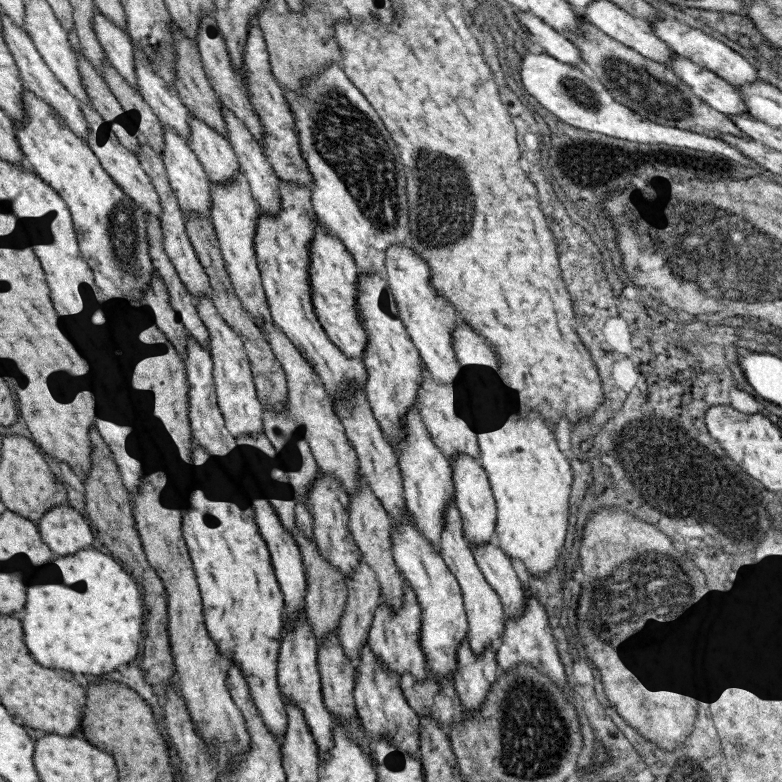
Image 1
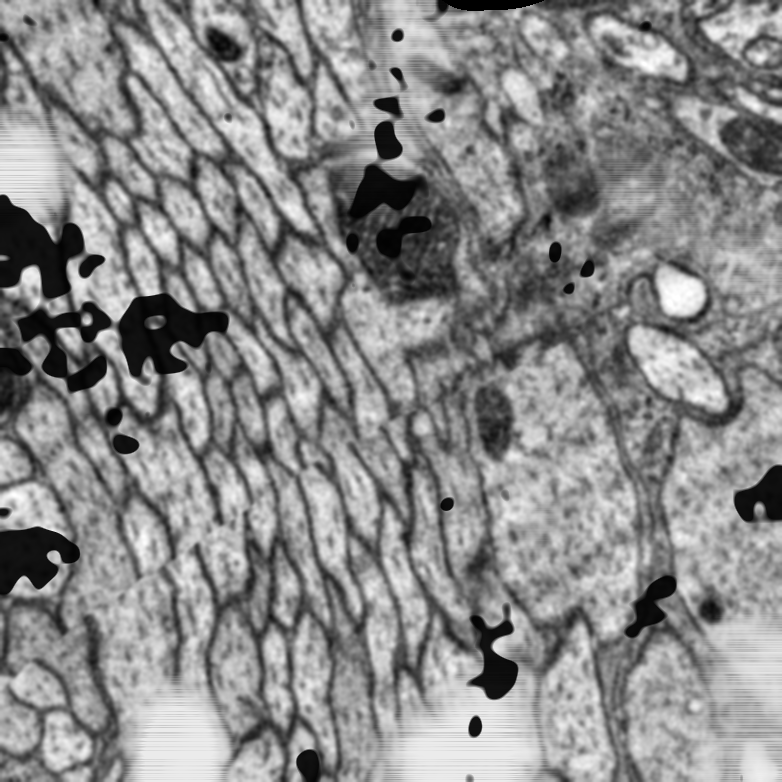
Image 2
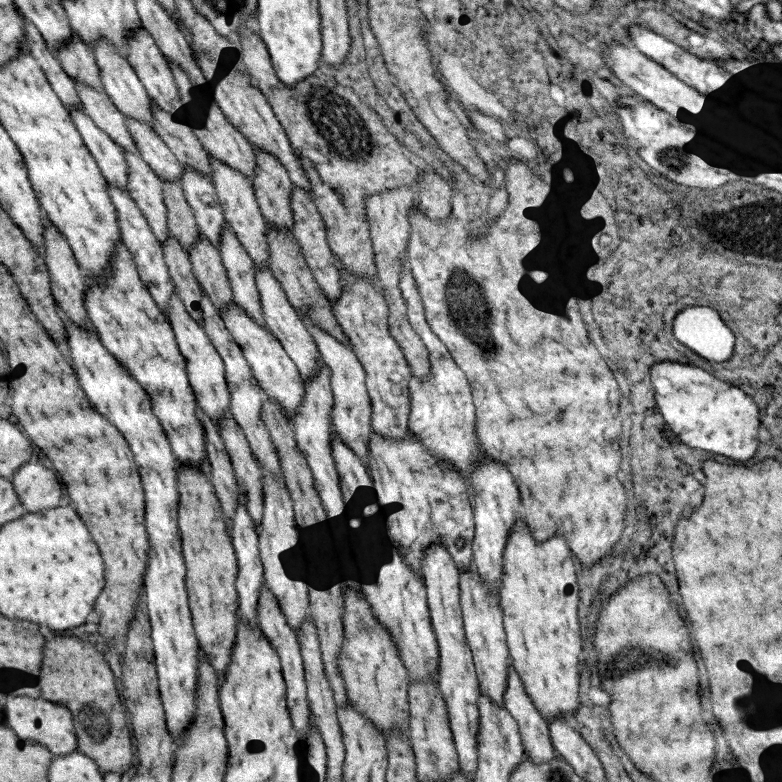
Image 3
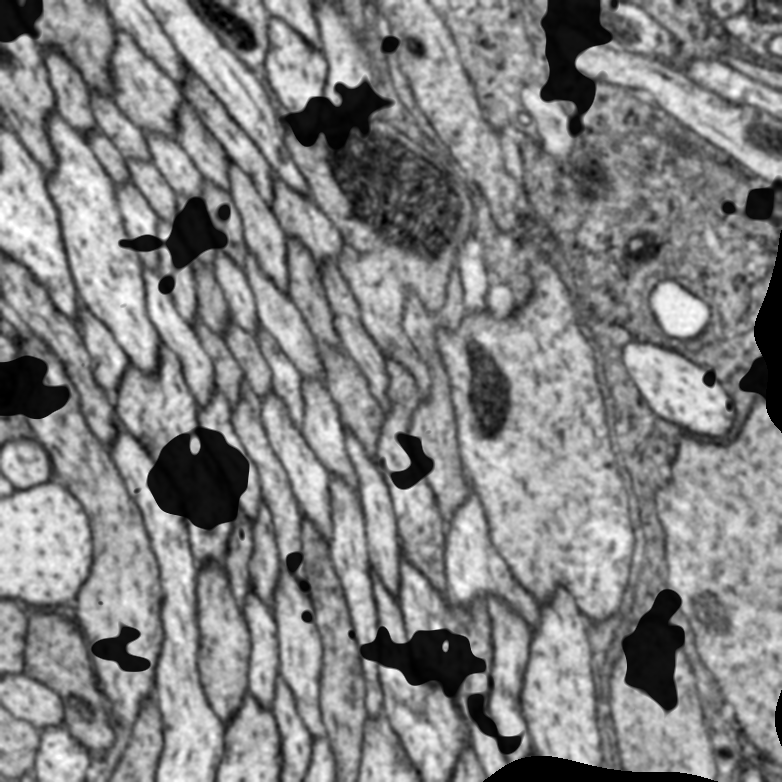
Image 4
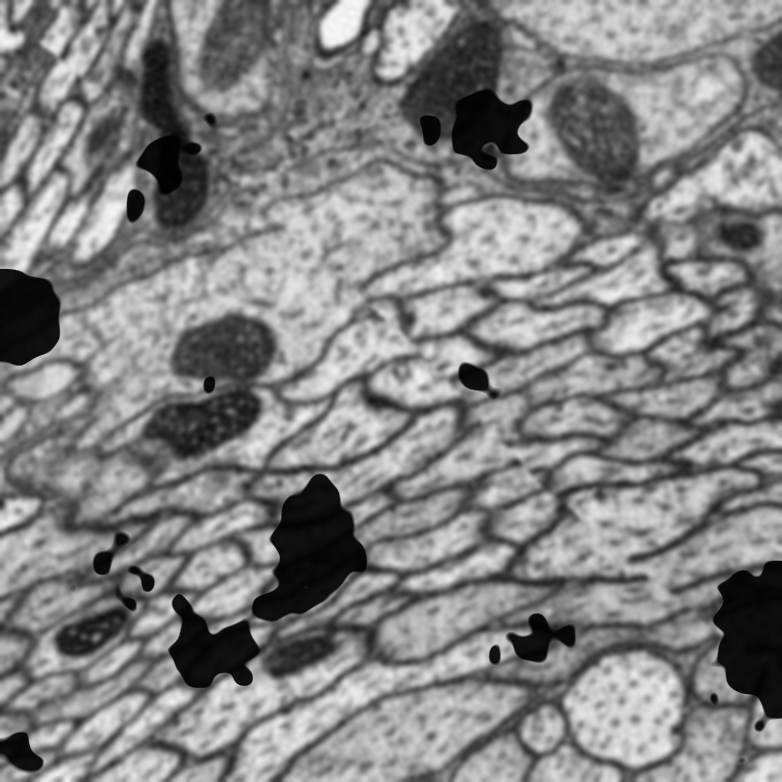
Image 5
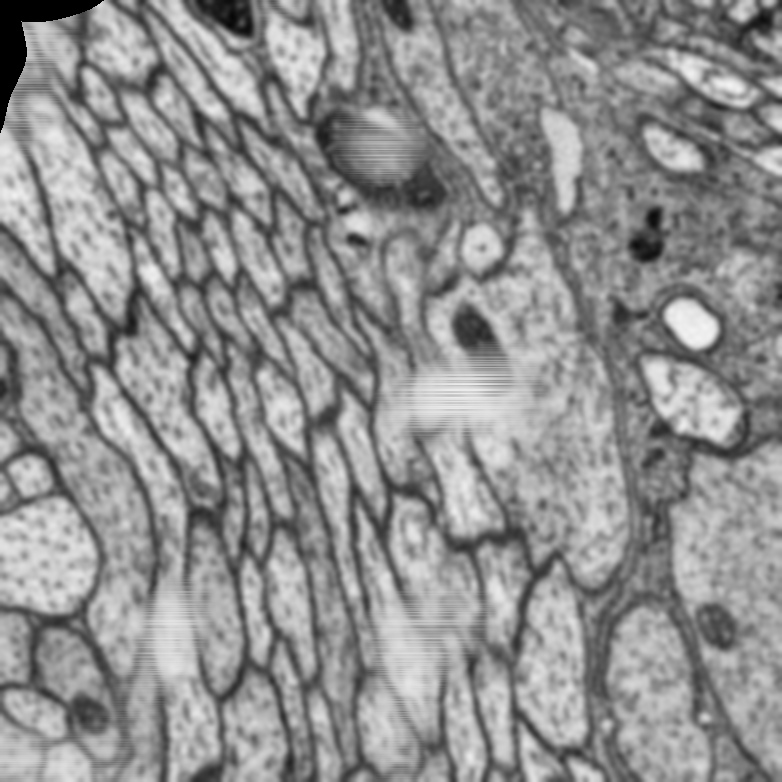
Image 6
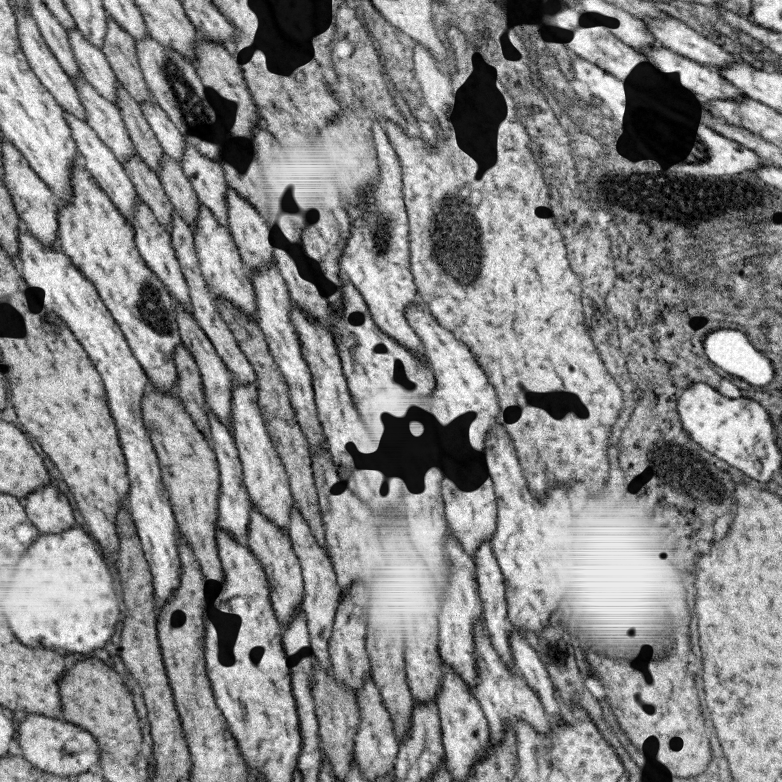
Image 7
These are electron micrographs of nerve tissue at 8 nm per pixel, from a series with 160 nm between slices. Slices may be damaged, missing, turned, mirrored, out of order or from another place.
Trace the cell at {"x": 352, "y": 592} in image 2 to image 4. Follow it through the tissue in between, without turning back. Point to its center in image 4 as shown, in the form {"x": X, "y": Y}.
{"x": 309, "y": 483}

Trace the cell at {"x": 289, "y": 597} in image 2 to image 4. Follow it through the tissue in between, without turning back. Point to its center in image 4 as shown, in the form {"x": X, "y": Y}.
{"x": 263, "y": 565}

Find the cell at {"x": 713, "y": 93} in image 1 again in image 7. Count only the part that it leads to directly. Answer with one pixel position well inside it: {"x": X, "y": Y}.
{"x": 759, "y": 119}

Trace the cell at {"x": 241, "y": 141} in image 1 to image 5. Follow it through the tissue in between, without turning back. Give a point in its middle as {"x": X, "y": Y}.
{"x": 205, "y": 532}

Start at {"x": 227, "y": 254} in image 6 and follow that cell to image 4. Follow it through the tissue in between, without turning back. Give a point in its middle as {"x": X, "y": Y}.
{"x": 238, "y": 295}

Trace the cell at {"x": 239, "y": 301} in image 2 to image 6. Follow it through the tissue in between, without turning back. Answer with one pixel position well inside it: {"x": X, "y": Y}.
{"x": 204, "y": 179}

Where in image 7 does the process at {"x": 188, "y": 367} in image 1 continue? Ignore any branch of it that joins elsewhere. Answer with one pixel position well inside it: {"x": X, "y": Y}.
{"x": 233, "y": 503}

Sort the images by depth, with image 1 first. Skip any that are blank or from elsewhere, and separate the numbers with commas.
1, 5, 7, 3, 6, 4, 2

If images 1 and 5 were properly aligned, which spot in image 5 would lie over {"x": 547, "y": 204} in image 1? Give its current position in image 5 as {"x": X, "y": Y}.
{"x": 207, "y": 251}

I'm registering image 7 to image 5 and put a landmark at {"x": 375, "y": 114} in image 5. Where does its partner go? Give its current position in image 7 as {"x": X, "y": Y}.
{"x": 660, "y": 395}

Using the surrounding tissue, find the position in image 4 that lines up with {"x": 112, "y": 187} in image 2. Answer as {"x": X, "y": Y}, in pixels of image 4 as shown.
{"x": 123, "y": 180}

